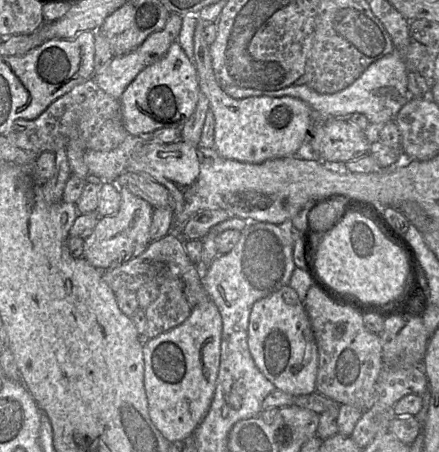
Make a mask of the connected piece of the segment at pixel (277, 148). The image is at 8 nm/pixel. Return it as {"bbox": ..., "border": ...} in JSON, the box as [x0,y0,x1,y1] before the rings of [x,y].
{"bbox":[193,19,313,164],"border":[[[200,19],[198,20],[198,23],[196,24],[196,27],[194,30],[194,36],[193,36],[194,58],[195,58],[195,66],[197,68],[197,73],[198,73],[198,78],[199,78],[200,91],[204,93],[209,99],[210,109],[213,111],[214,116],[215,116],[215,149],[217,150],[217,152],[226,159],[232,159],[232,160],[237,160],[240,162],[254,163],[254,164],[263,163],[271,159],[294,156],[299,150],[299,148],[302,146],[304,141],[307,140],[307,134],[309,133],[310,128],[311,128],[311,113],[313,111],[312,108],[303,100],[295,98],[295,97],[291,97],[291,96],[284,96],[284,97],[279,97],[279,98],[268,97],[268,96],[252,96],[252,97],[247,97],[244,99],[235,99],[229,96],[224,91],[223,87],[219,84],[219,82],[217,81],[215,73],[214,73],[209,45],[204,39],[205,23],[215,23],[215,22],[203,22]]]}

